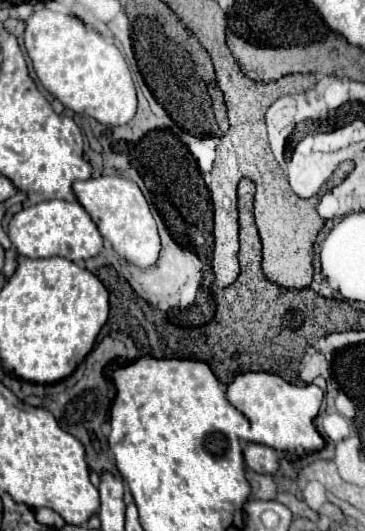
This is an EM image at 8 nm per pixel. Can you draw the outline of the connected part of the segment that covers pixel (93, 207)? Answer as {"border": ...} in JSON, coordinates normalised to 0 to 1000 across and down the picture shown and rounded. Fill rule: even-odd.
{"border":[[[271,331],[271,335],[205,343],[200,358],[216,384],[244,399],[244,407],[266,422],[277,444],[310,460],[310,471],[332,486],[342,486],[348,493],[381,505],[408,505],[430,493],[430,482],[441,471],[430,422],[414,407],[414,395],[392,362],[364,339],[326,335],[326,331]]]}

